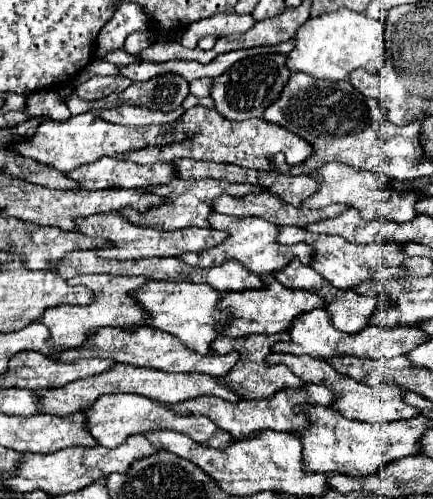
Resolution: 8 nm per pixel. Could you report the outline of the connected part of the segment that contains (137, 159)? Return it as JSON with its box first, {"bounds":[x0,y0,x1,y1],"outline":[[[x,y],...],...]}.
{"bounds":[122,147,159,165],"outline":[[[146,147],[141,150],[132,151],[122,155],[122,159],[127,159],[138,164],[148,165],[155,163],[155,151],[159,148],[155,147]]]}

